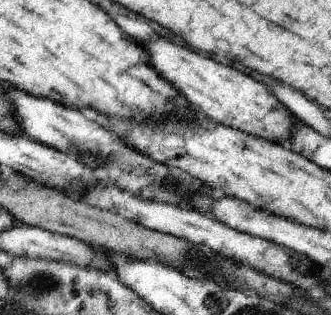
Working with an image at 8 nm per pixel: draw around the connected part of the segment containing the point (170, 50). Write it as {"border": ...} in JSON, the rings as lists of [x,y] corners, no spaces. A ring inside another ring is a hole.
{"border":[[[158,36],[154,40],[148,40],[144,44],[144,48],[150,52],[150,58],[152,58],[152,64],[154,68],[158,68],[158,72],[162,72],[162,76],[166,76],[166,80],[170,80],[170,84],[174,84],[174,88],[178,88],[178,92],[194,106],[200,106],[200,110],[206,114],[206,116],[214,116],[210,120],[214,120],[216,124],[222,124],[222,126],[228,126],[228,128],[234,128],[234,130],[240,130],[240,132],[246,132],[246,134],[252,134],[252,136],[258,136],[262,140],[268,140],[268,142],[275,142],[279,144],[286,144],[294,132],[294,119],[292,112],[282,102],[278,102],[274,98],[274,94],[270,94],[264,84],[260,84],[258,80],[254,80],[252,76],[246,76],[242,74],[240,70],[236,68],[230,68],[230,66],[224,66],[208,56],[202,56],[194,50],[188,50],[186,46],[180,46],[180,44],[174,44],[170,42],[168,38],[164,36]]]}

